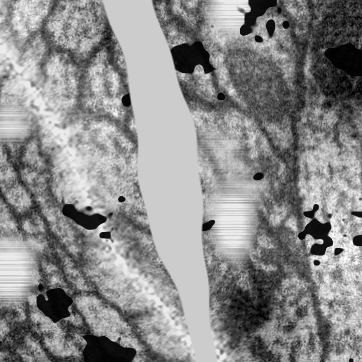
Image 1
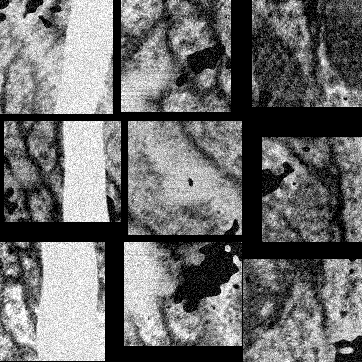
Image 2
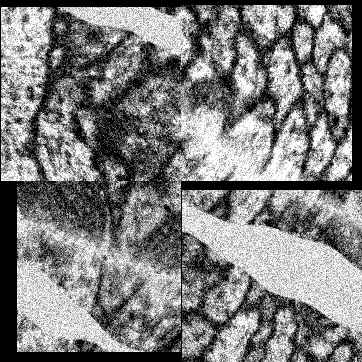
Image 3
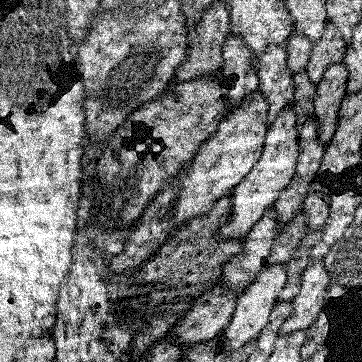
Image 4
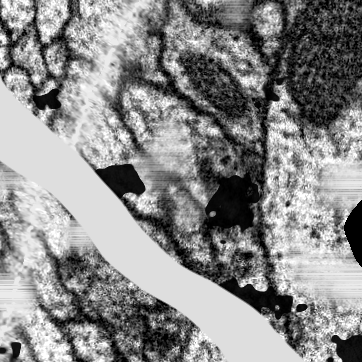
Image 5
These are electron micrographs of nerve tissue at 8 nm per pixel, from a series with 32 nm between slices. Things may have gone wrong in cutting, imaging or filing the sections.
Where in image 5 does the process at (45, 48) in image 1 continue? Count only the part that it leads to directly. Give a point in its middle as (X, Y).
(56, 56)

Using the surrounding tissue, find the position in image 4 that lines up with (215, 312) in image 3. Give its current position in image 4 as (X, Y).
(231, 284)

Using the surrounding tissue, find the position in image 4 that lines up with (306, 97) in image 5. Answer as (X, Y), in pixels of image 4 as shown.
(41, 78)

